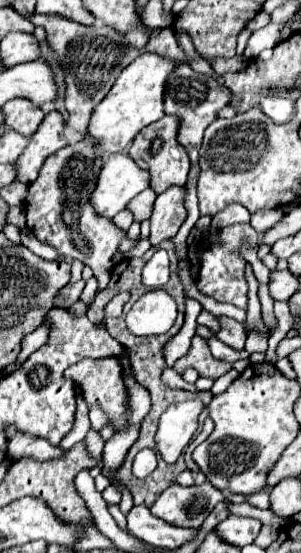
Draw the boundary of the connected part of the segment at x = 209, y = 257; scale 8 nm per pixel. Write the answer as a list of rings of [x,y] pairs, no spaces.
[[[237,223],[221,229],[219,233],[221,245],[205,245],[203,255],[201,255],[201,269],[197,277],[197,289],[213,297],[221,303],[231,303],[235,307],[247,309],[247,281],[245,281],[245,259],[241,257],[241,239],[247,237],[251,245],[257,245],[257,233],[249,223]]]

